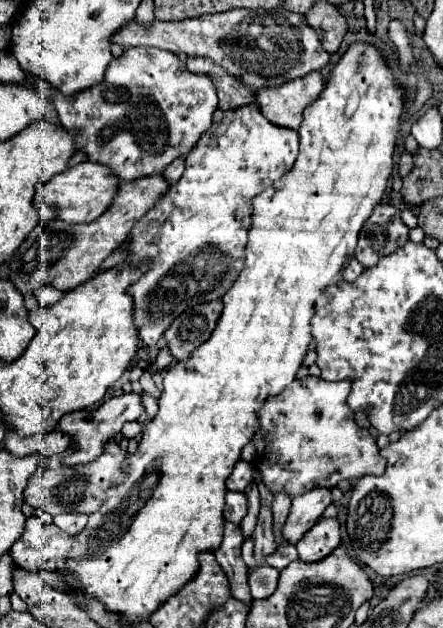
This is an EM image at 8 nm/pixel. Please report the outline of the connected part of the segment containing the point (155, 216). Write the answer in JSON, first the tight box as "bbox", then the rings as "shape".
{"bbox":[130,103,298,347],"shape":[[[248,103],[238,109],[216,111],[210,129],[200,137],[194,149],[186,157],[186,171],[178,183],[160,199],[154,209],[150,209],[142,223],[134,225],[130,233],[130,263],[140,263],[146,257],[152,259],[148,273],[130,285],[134,295],[134,319],[138,323],[138,335],[142,345],[152,347],[164,335],[166,327],[182,315],[186,309],[222,299],[222,295],[234,285],[236,277],[246,263],[246,243],[252,227],[252,199],[262,193],[270,183],[274,183],[286,169],[290,169],[298,155],[298,133],[288,127],[278,127],[270,123],[258,103]]]}

